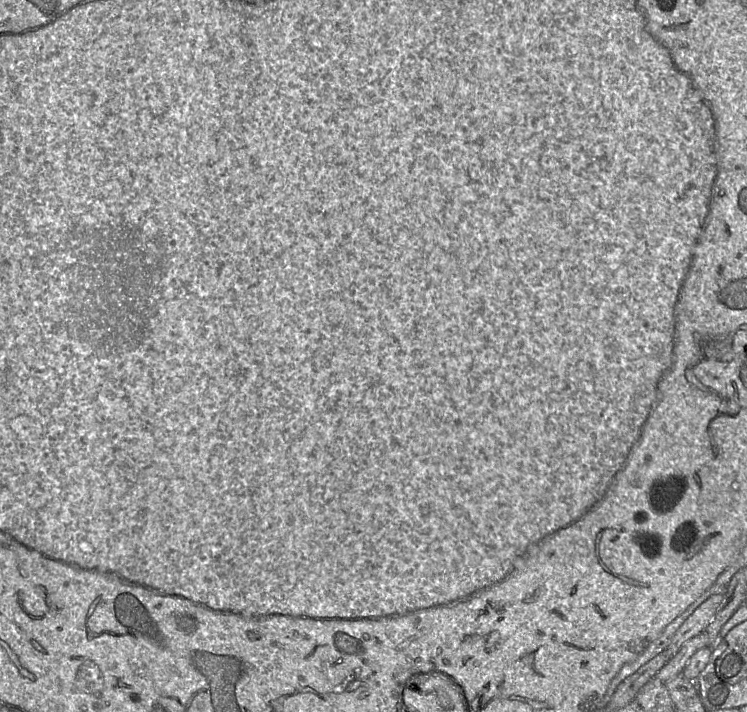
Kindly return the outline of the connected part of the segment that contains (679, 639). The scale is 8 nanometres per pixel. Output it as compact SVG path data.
M716 593L703 602L674 634L665 649L669 658L674 657L685 642L705 631L723 601L724 593Z

